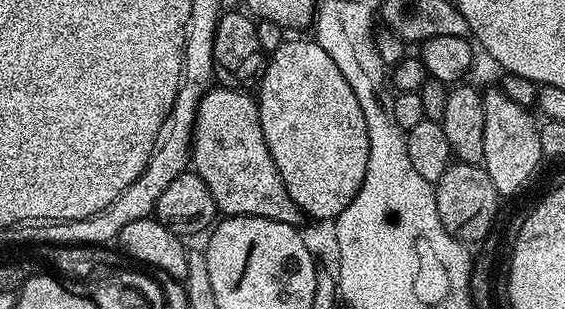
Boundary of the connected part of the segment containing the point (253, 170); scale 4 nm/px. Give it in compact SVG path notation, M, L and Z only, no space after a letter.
M211 86L198 103L194 142L190 145L192 170L208 185L212 201L223 216L258 216L300 227L306 216L296 206L280 177L264 140L257 98L249 90Z

